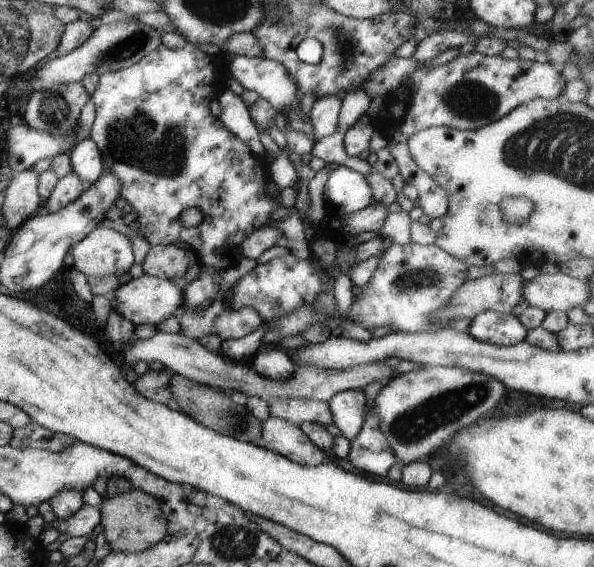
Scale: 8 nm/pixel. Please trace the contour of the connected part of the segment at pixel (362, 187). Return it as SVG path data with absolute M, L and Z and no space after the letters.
M344 165L332 170L325 184L324 202L335 207L338 218L364 210L373 200L365 175Z

